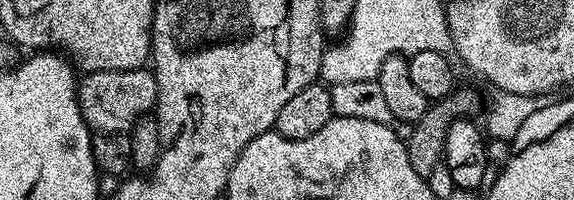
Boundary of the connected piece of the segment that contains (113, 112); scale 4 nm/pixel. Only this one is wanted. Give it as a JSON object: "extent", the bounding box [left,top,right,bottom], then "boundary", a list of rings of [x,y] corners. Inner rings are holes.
{"extent":[76,67,157,133],"boundary":[[[144,67],[124,69],[121,72],[93,70],[76,87],[77,100],[81,103],[81,115],[90,129],[98,133],[132,133],[157,107],[157,77]]]}

